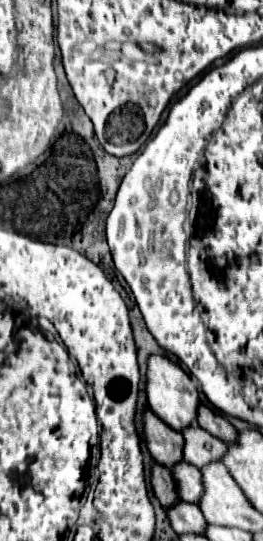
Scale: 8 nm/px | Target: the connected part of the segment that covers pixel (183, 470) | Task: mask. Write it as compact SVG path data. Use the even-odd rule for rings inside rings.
M180 460L170 468L174 482L176 482L176 490L180 494L182 500L186 502L198 502L198 492L202 492L202 482L200 482L200 472L196 466Z

